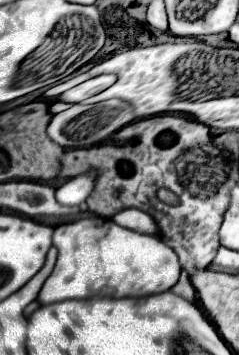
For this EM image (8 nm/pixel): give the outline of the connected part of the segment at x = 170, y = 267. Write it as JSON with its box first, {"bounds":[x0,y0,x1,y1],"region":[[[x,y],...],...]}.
{"bounds":[38,217,180,305],"region":[[[82,217],[54,229],[58,261],[46,279],[38,301],[42,305],[88,297],[146,297],[168,291],[180,275],[180,259],[170,245],[116,225],[106,217]]]}

